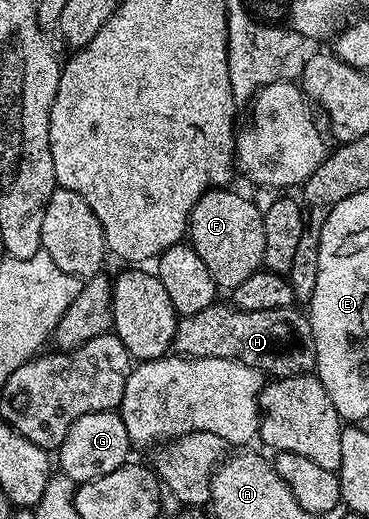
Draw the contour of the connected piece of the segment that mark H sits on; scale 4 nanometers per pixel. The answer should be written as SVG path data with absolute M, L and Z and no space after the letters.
M227 302L211 303L202 313L183 316L176 324L175 354L190 359L198 357L226 357L242 365L258 369L266 377L285 379L307 375L316 370L316 350L312 321L295 306L286 309L258 309L243 311Z

